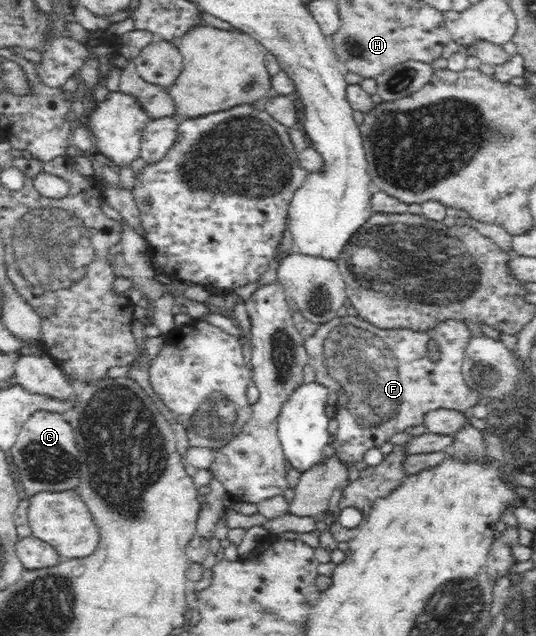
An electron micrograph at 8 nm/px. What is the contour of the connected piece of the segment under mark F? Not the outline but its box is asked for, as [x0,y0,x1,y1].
[303,316,485,464]

